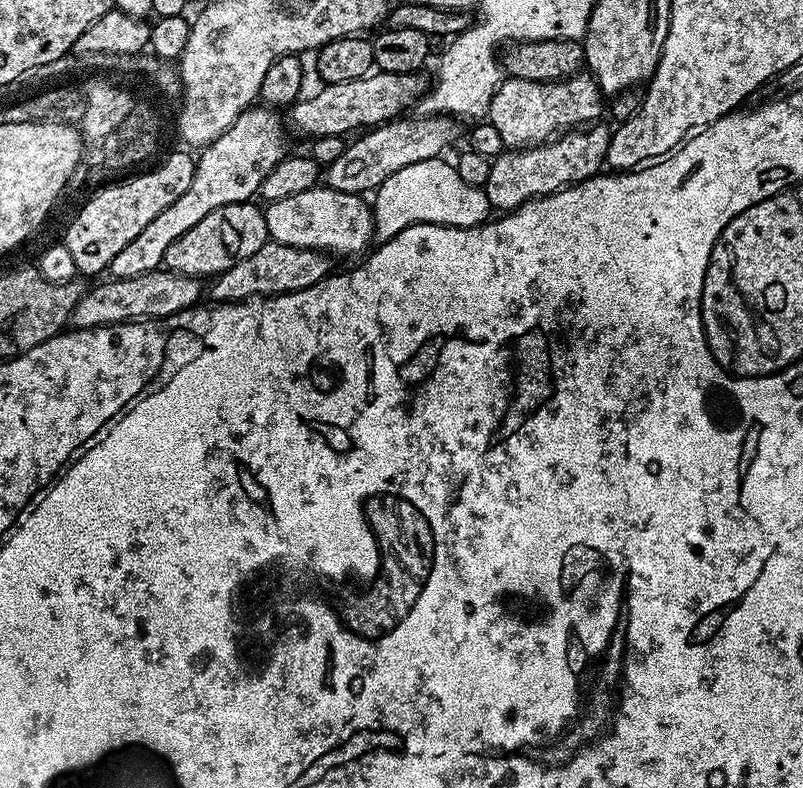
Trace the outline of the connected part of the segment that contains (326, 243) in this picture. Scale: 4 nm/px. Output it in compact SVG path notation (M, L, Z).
M327 186L302 190L302 194L290 194L271 201L264 208L264 217L269 237L286 246L312 248L336 257L356 256L367 244L373 243L374 222L369 201L355 192L343 192Z

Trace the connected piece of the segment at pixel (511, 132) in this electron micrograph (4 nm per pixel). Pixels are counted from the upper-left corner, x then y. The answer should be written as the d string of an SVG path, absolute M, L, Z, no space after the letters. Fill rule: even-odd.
M590 74L569 76L567 80L551 80L550 82L534 82L523 80L517 76L501 79L498 90L490 102L486 113L487 123L502 134L505 149L532 148L536 144L546 144L557 134L571 129L573 126L588 126L599 121L606 112L606 100L596 85L596 79Z

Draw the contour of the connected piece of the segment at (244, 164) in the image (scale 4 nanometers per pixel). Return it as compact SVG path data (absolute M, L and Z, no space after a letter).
M267 106L247 108L213 144L207 145L201 151L204 153L196 160L194 182L190 182L190 190L186 190L186 194L182 194L182 198L178 198L178 202L174 202L174 206L166 206L166 210L162 210L162 214L158 214L158 218L154 218L154 222L149 222L146 230L142 230L142 234L138 234L138 238L132 239L113 258L110 265L111 275L115 279L121 280L122 278L138 278L138 274L157 271L163 265L164 255L166 250L170 250L170 245L173 242L178 242L178 238L182 234L186 234L186 230L190 230L190 226L198 226L198 222L202 222L202 218L206 218L206 214L210 214L222 206L251 201L259 193L266 174L270 174L270 170L274 170L274 166L278 166L278 162L282 162L285 156L289 155L288 136L284 133L284 124L280 121L280 116L279 111Z

